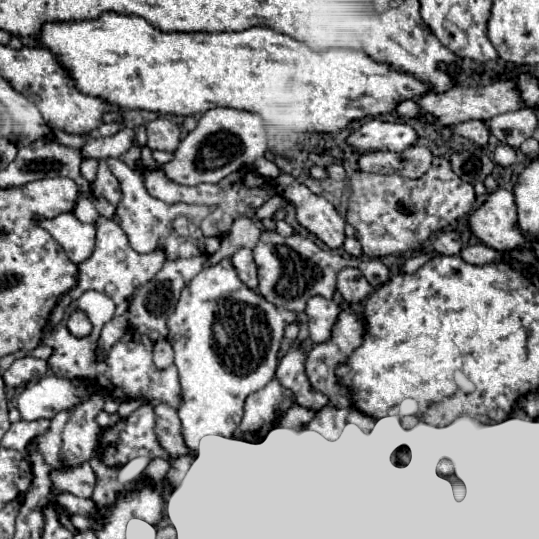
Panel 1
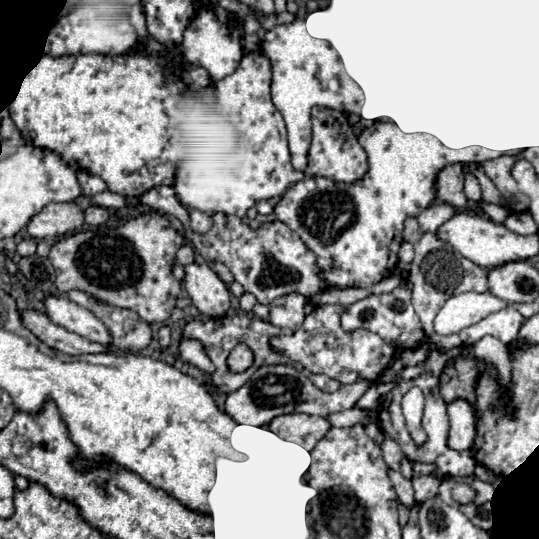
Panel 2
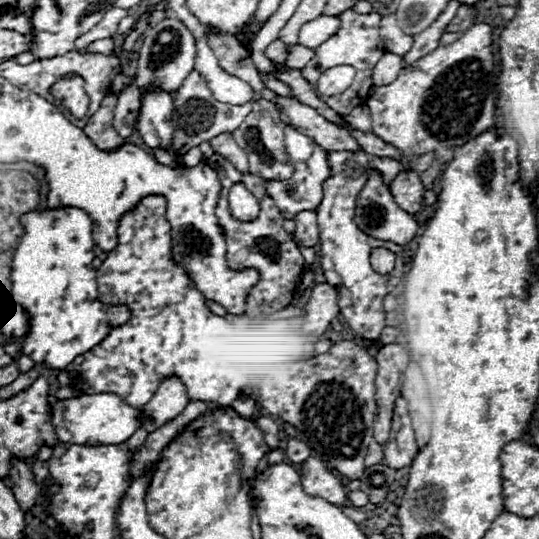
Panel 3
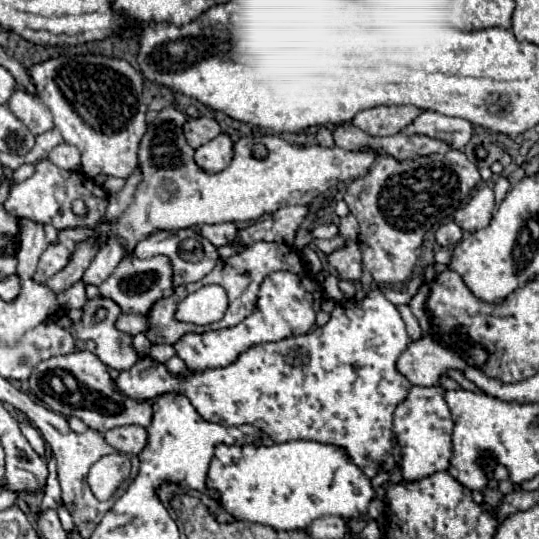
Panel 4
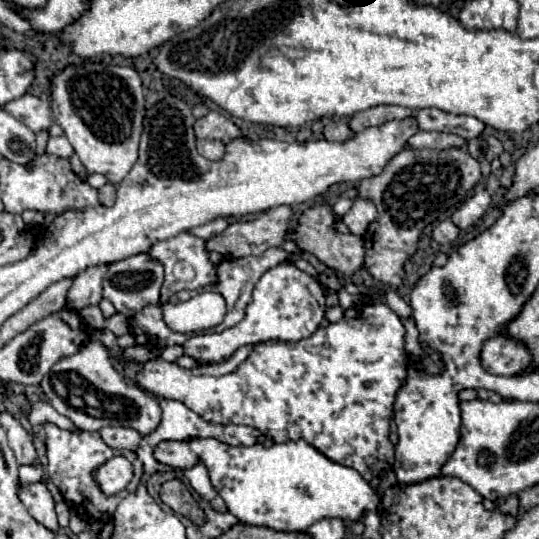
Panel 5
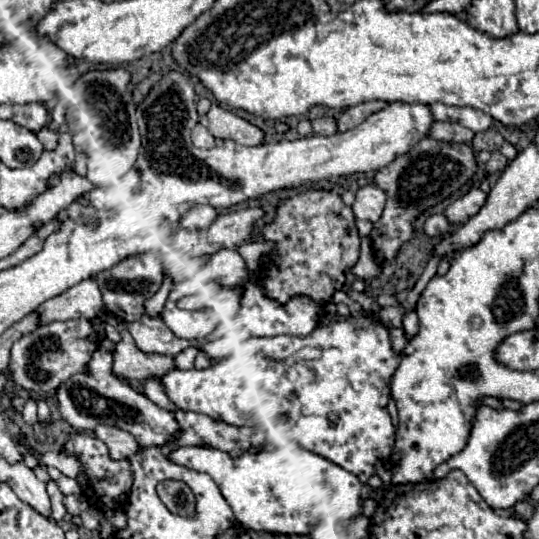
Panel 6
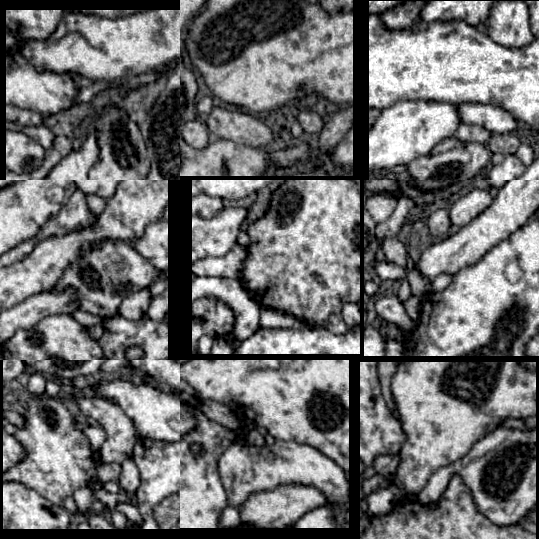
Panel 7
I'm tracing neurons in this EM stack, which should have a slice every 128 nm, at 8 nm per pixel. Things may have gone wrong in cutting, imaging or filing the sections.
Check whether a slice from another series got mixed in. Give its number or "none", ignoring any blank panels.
none

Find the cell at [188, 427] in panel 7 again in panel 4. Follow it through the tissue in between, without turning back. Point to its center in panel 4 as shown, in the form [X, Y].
[79, 385]

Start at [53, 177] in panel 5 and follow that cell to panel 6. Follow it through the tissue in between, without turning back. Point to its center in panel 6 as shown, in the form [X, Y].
[9, 188]

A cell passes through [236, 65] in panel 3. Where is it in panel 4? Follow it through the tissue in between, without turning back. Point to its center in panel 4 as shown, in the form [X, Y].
[114, 348]

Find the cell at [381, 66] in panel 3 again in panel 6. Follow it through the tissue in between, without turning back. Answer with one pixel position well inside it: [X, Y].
[49, 139]

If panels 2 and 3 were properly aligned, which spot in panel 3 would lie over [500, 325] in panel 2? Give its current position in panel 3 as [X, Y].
[218, 38]

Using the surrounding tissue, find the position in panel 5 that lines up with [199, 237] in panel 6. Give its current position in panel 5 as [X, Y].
[201, 241]

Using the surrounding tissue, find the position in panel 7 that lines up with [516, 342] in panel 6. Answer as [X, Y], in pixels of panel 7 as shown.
[522, 342]

